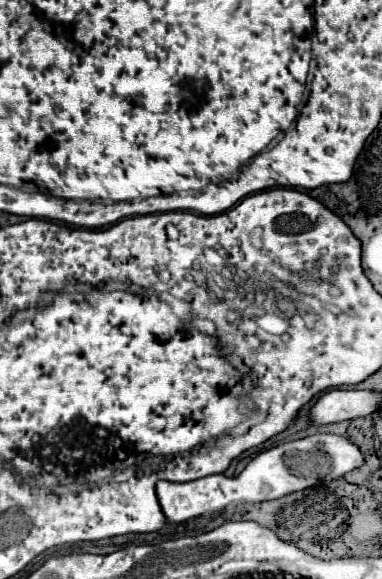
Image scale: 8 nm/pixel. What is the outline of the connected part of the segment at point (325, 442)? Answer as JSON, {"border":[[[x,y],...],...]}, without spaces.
{"border":[[[320,433],[303,439],[282,443],[274,449],[260,453],[252,459],[246,469],[238,477],[228,477],[222,474],[209,475],[190,481],[190,483],[168,483],[167,480],[158,481],[156,495],[162,505],[164,515],[172,523],[184,523],[190,517],[200,517],[206,513],[222,511],[226,505],[234,501],[268,501],[280,499],[286,493],[296,493],[308,487],[322,485],[324,481],[334,481],[344,477],[346,473],[364,465],[364,455],[356,443],[352,443],[346,435]]]}

